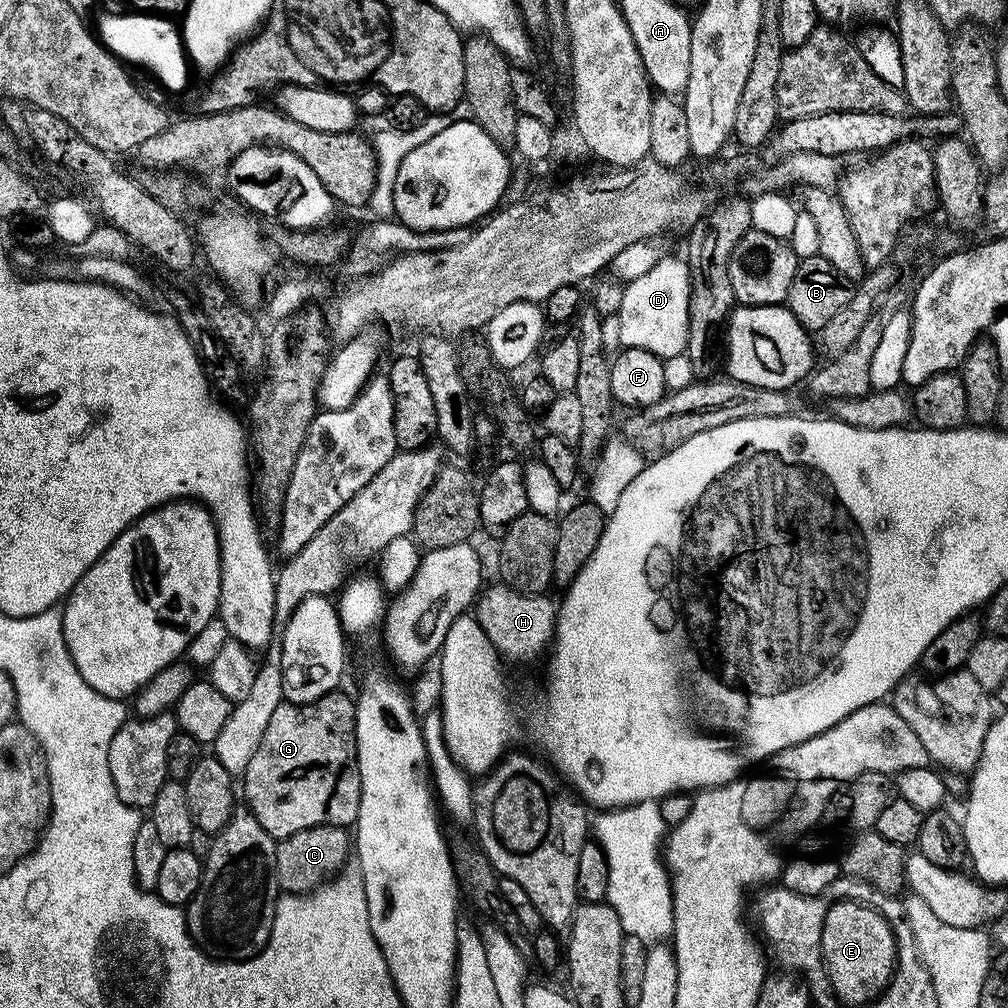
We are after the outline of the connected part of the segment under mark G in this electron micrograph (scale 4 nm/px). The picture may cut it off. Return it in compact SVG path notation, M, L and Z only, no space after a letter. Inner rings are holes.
M333 690L327 692L322 698L318 698L309 704L289 704L281 703L274 714L270 717L270 722L266 725L266 732L262 734L262 740L258 743L258 750L250 759L250 766L246 766L242 777L244 783L244 796L242 792L242 800L246 803L247 811L251 812L254 818L258 818L258 822L262 826L262 830L266 830L266 834L270 834L273 840L279 842L285 840L290 834L298 834L298 830L306 830L314 826L322 826L329 824L330 826L338 826L339 828L348 828L355 825L358 818L358 810L360 809L360 795L362 794L362 782L360 781L360 767L358 766L358 750L356 749L356 702L355 699L341 690Z

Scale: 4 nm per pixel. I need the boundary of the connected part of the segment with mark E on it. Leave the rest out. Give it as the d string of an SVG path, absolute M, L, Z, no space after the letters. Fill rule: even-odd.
M840 900L829 908L820 951L833 995L850 1006L869 1005L892 980L896 968L897 946L891 921L852 900Z

